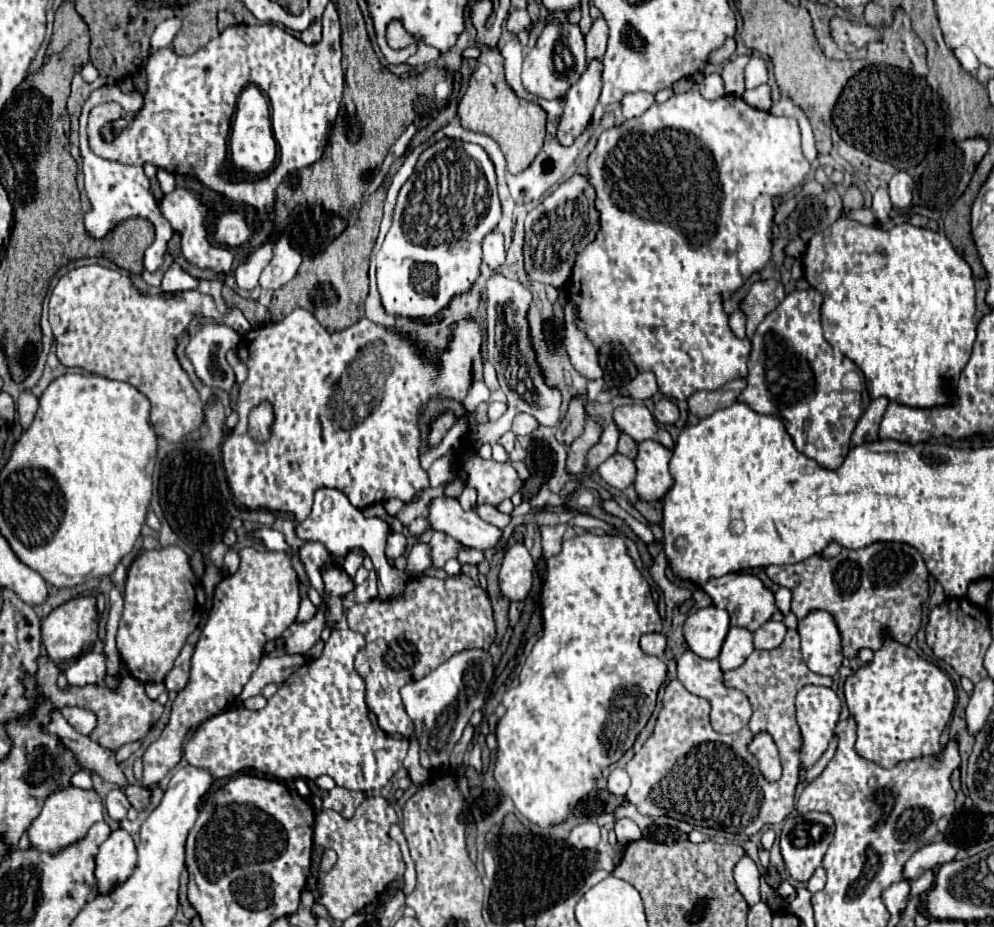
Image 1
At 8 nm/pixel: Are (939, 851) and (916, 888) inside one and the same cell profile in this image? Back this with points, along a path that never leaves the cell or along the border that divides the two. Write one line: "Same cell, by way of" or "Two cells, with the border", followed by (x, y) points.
Two cells, with the border (909, 881), (919, 878), (924, 872), (927, 872), (928, 870), (935, 870)

